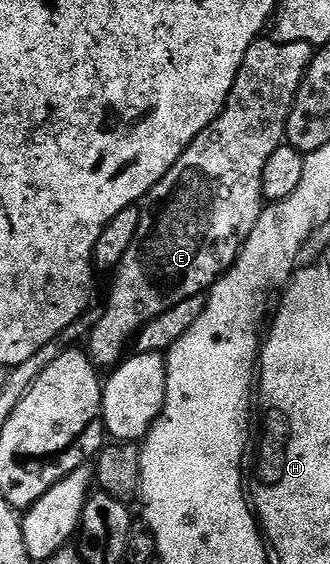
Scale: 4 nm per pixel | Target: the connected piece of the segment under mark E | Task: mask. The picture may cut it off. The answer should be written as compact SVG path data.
M258 40L247 48L243 64L235 76L235 84L227 96L225 106L213 123L175 160L175 164L141 199L141 223L127 256L117 265L112 275L113 287L109 290L109 303L105 311L87 334L87 353L94 366L113 368L126 357L125 345L136 339L137 333L155 316L163 316L167 308L183 304L183 300L204 295L215 285L221 275L233 267L242 246L251 236L263 209L261 189L263 168L271 152L285 142L285 125L293 107L293 97L301 86L305 69L311 64L314 47L300 42L283 44L272 40Z

